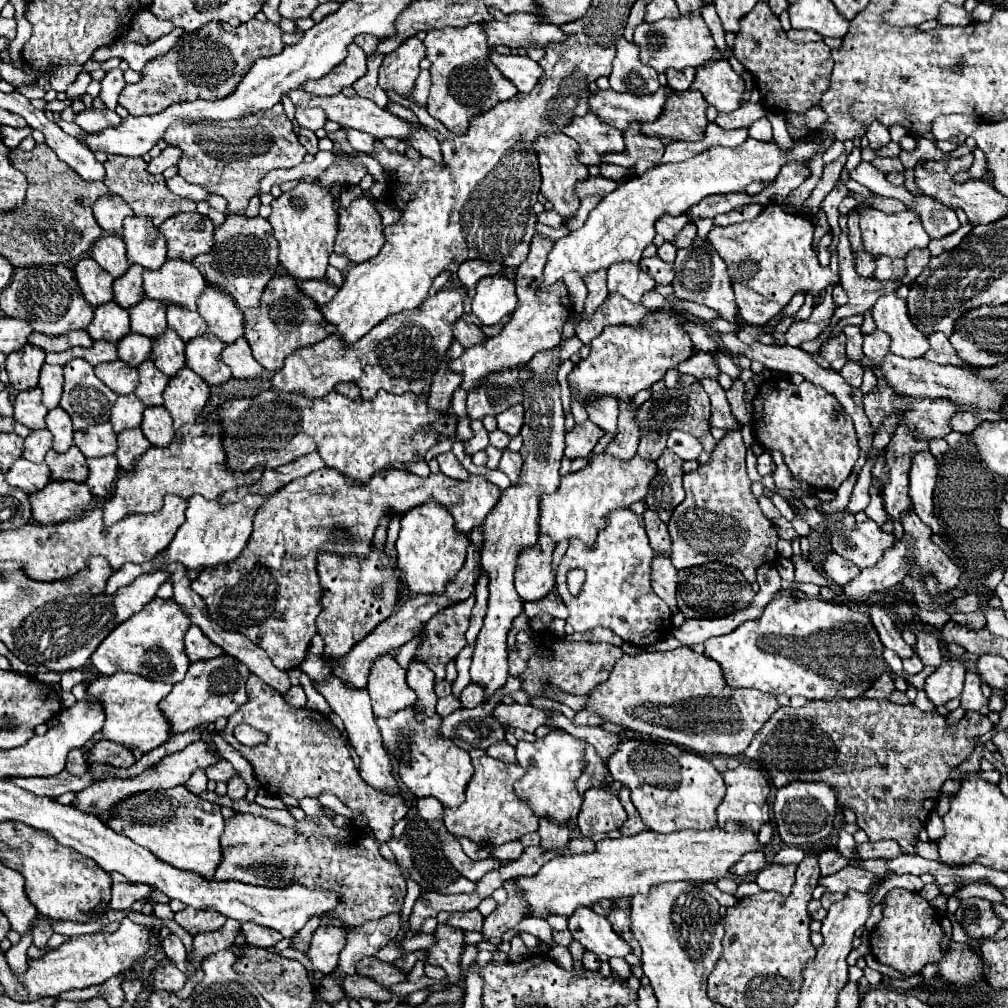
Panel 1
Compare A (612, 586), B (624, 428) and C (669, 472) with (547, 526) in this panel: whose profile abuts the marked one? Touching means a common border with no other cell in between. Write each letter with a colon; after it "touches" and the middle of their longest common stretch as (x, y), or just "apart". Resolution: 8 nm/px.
A: touches (599, 530)
B: touches (619, 457)
C: touches (651, 480)

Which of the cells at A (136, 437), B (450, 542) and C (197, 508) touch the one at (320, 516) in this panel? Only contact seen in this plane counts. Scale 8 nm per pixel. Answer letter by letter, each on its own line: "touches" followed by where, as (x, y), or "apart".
A: apart
B: touches (446, 510)
C: touches (246, 541)

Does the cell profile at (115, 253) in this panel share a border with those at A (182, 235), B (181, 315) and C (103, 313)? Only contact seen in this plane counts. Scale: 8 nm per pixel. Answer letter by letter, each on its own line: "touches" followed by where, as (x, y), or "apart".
A: apart
B: apart
C: apart

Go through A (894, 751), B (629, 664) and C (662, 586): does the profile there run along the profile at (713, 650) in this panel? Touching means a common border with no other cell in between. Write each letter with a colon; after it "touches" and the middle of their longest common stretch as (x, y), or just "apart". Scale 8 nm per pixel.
A: touches (836, 697)
B: touches (729, 684)
C: apart

